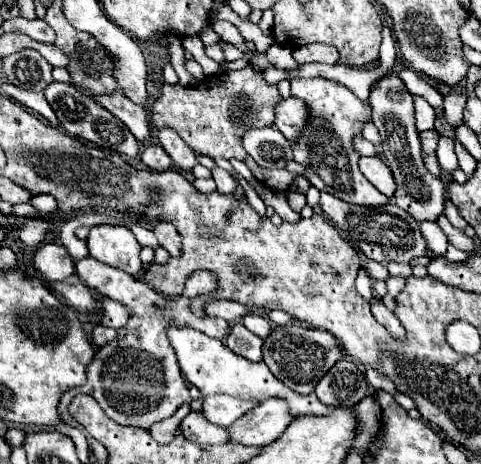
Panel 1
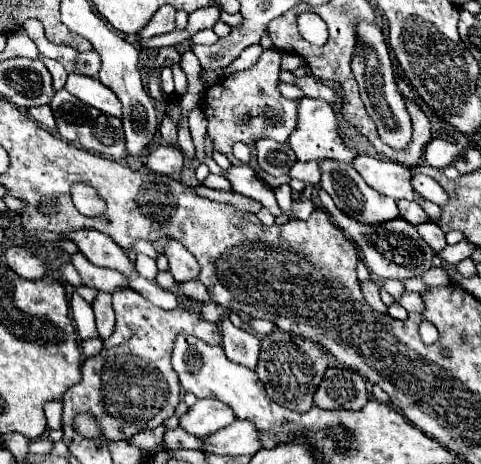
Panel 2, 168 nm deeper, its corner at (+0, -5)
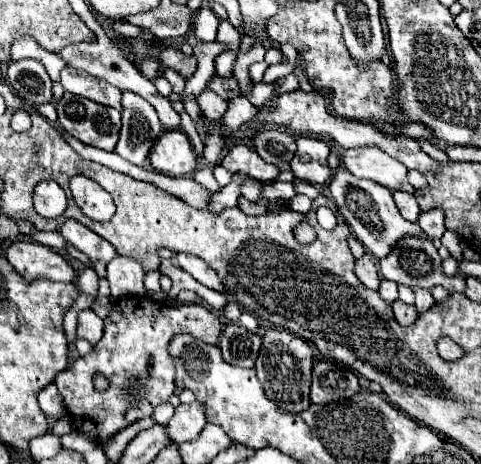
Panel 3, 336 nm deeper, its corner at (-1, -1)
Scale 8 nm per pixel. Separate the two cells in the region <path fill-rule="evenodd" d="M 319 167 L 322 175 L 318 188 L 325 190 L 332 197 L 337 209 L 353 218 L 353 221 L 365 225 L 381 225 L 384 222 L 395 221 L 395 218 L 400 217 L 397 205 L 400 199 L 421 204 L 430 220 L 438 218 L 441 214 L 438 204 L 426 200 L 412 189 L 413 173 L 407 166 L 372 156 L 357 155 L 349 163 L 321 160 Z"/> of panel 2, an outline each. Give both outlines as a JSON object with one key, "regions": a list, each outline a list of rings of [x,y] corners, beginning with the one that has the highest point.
{"regions":[[[[357,155],[349,164],[370,188],[380,194],[391,196],[395,201],[405,199],[421,204],[430,220],[440,216],[441,207],[438,204],[426,200],[412,189],[413,173],[407,166],[365,155]]],[[[326,159],[321,160],[319,167],[322,175],[318,188],[325,190],[332,197],[337,209],[340,209],[341,213],[346,214],[349,218],[353,218],[353,221],[365,225],[381,225],[400,217],[397,201],[393,200],[391,196],[385,196],[370,188],[360,174],[352,169],[351,164]]]]}

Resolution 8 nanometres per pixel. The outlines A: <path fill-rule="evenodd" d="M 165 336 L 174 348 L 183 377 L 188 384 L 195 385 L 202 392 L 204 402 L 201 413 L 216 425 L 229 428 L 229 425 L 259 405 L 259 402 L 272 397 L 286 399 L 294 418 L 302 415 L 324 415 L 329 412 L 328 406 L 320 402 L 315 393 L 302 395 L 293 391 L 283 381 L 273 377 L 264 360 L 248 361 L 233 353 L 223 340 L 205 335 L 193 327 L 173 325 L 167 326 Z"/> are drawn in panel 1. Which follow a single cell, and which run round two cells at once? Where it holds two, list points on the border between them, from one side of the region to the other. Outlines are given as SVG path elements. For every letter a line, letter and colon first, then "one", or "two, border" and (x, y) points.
A: two, border (203, 396), (224, 393), (255, 399), (258, 402)

